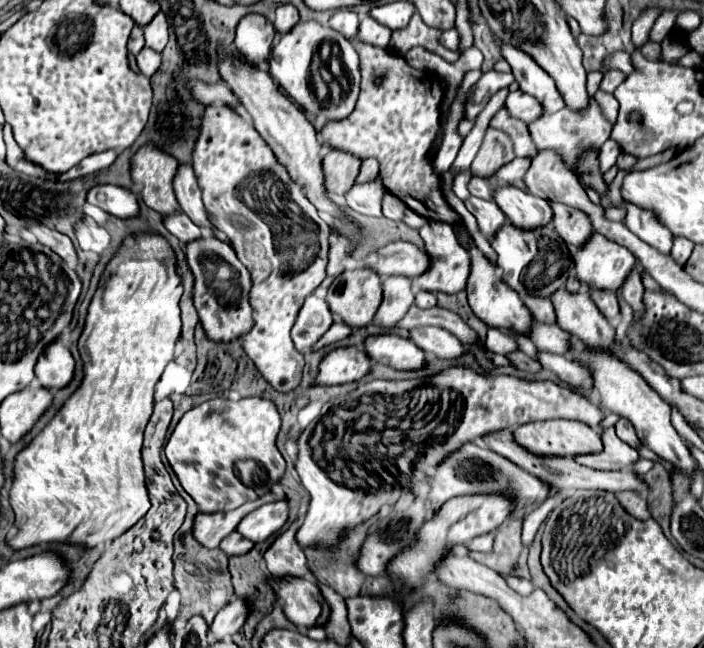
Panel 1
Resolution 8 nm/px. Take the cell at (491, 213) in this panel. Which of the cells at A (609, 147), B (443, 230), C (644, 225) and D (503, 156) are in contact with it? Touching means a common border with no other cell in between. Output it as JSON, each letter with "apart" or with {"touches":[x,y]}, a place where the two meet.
{"A":"apart","B":"apart","C":"apart","D":"apart"}

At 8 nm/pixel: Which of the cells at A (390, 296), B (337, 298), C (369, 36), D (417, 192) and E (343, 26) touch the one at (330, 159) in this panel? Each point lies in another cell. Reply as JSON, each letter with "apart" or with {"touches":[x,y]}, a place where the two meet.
{"A":"apart","B":"apart","C":"apart","D":{"touches":[345,151]},"E":"apart"}

